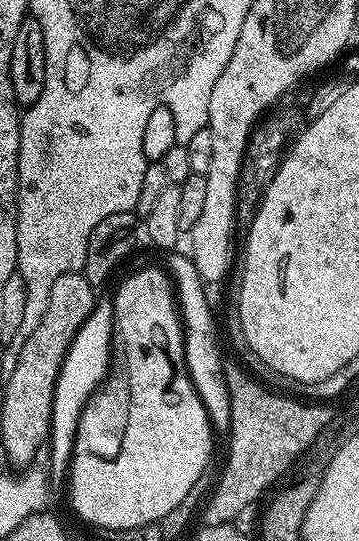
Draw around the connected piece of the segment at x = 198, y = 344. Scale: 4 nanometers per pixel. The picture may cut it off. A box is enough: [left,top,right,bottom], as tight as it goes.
[169,254,232,437]

